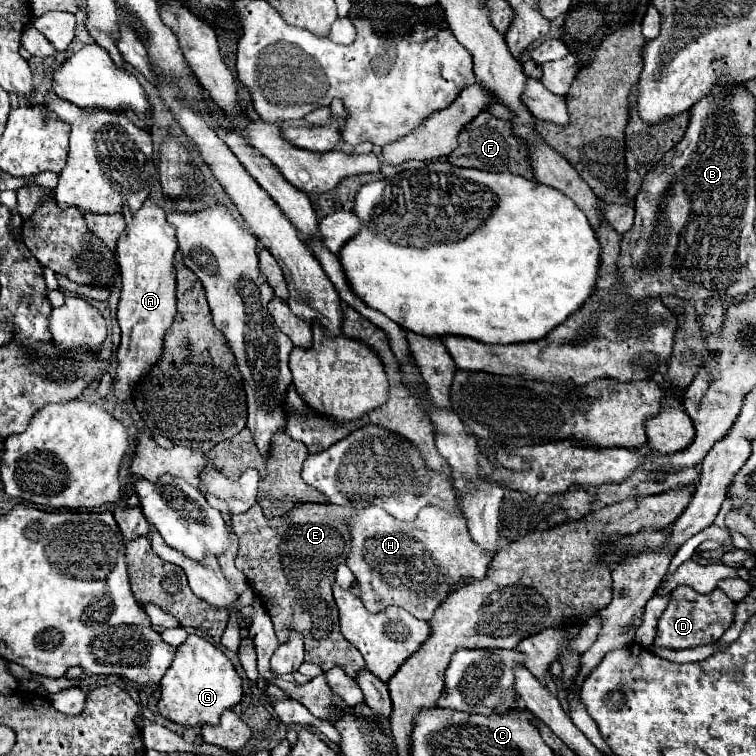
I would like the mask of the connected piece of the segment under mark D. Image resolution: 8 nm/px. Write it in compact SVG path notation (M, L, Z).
M677 586L671 592L669 606L665 608L665 612L659 618L657 636L651 646L669 648L669 650L683 650L683 648L713 644L731 626L733 614L735 614L735 602L731 598L727 598L727 594L723 594L719 588L705 596L705 594L695 592L689 586Z

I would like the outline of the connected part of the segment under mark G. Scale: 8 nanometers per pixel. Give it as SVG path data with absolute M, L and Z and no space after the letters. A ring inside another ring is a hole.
M189 634L187 640L177 648L171 666L161 678L161 700L157 710L163 718L187 728L217 724L225 710L231 710L235 704L239 704L241 696L241 678L229 658L201 636Z

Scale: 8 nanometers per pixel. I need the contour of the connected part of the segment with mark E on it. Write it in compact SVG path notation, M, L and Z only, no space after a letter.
M258 503L247 512L233 516L233 530L238 536L239 546L235 566L247 576L249 586L259 596L265 610L269 612L275 634L279 642L287 640L287 632L295 630L303 636L305 642L305 662L319 664L325 672L339 666L345 670L349 678L355 678L363 668L365 660L351 646L341 630L339 630L339 618L337 618L337 606L333 600L333 580L335 570L341 562L345 562L349 550L351 550L351 534L349 534L349 518L353 516L353 508L347 506L335 506L335 504L303 504L293 508L289 514L281 518L265 518Z

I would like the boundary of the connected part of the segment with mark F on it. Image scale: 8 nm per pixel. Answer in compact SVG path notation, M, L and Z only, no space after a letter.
M481 112L473 122L469 122L461 134L459 134L459 146L455 154L449 156L449 162L459 166L459 168L477 168L477 170L487 170L487 172L503 172L505 168L513 174L533 178L533 170L529 166L529 146L523 142L523 138L511 134L511 122L499 120L489 112Z

